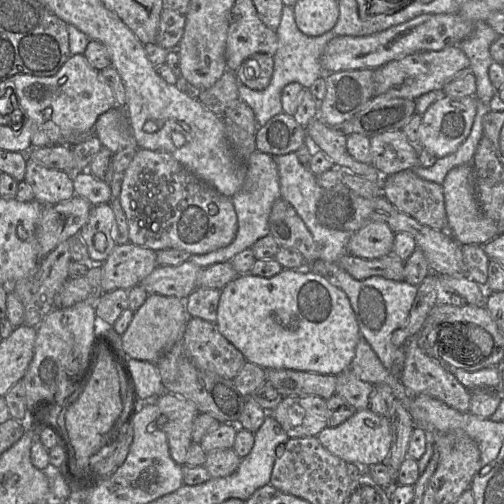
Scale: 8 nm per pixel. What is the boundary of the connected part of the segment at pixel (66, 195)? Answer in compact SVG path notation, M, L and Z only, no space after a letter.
M31 159L26 161L24 180L31 187L35 200L44 206L68 201L75 195L70 173L41 166Z

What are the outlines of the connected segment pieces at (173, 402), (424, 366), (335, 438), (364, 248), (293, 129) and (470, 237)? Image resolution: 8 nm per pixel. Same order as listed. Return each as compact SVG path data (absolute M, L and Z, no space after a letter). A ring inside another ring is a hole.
M169 392L164 393L163 395L157 397L156 399L148 401L154 401L155 404L158 406L161 414L166 418L166 423L164 424L164 432L166 433L167 436L169 451L172 459L181 466L186 465L187 451L190 445L192 444L191 434L192 434L193 422L195 417L199 414L199 411L190 400L181 397L179 395L174 395Z
M416 336L405 344L405 353L400 381L412 397L429 395L459 412L470 412L470 391L419 347Z
M369 408L357 410L354 415L339 426L324 428L317 437L323 447L331 454L346 463L355 463L361 467L387 462L392 445L389 419L374 413Z
M368 222L353 233L348 253L363 259L377 259L392 254L395 233L384 222Z
M284 112L268 120L255 134L256 149L271 156L296 152L306 143L309 143L306 128Z
M471 163L456 166L451 169L441 185L448 220L447 231L460 245L483 245L500 235L495 222L485 216L478 205L473 186L473 168Z

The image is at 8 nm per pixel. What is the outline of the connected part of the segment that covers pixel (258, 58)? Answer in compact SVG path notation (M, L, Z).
M256 53L246 58L235 71L238 81L252 90L265 89L273 74L273 56Z

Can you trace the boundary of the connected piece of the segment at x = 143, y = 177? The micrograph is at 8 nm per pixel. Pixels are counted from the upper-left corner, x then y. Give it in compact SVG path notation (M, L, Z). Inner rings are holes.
M137 150L122 174L119 201L127 218L129 242L142 248L178 249L203 255L230 245L236 237L238 222L231 198L218 193L165 152Z

